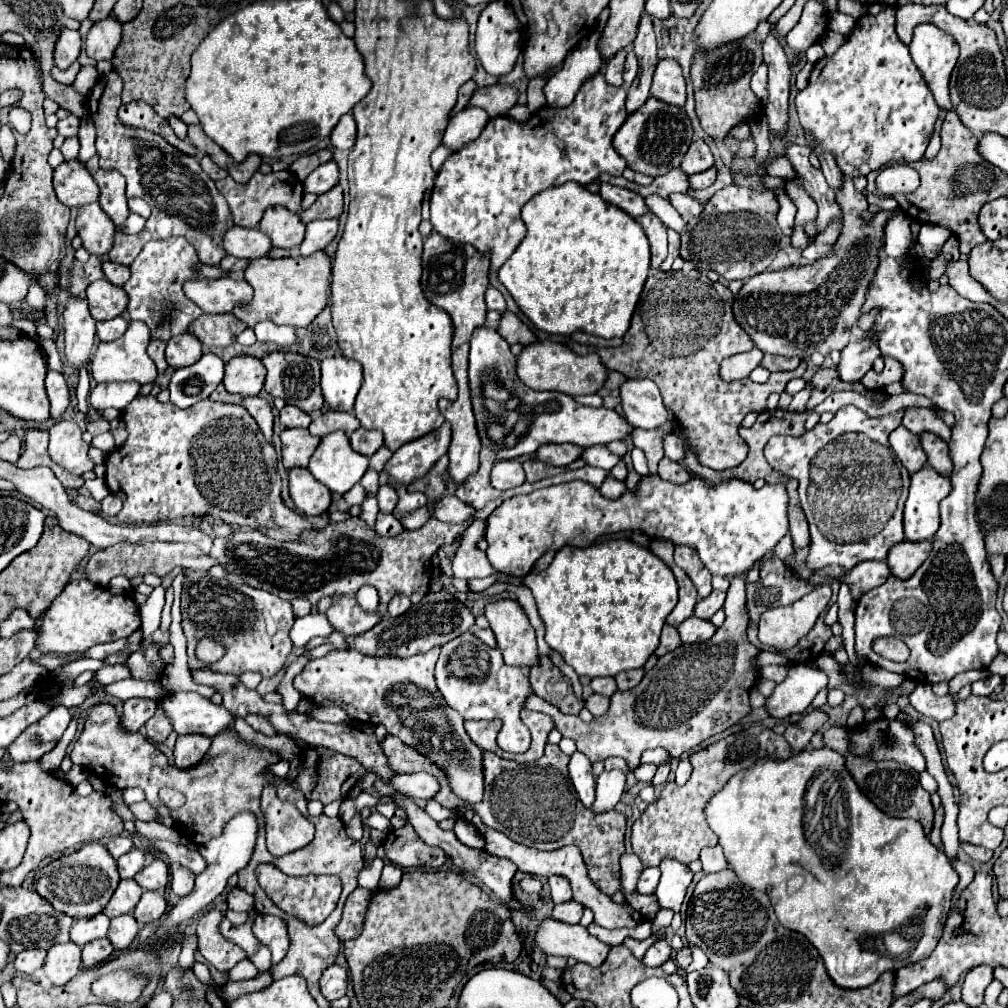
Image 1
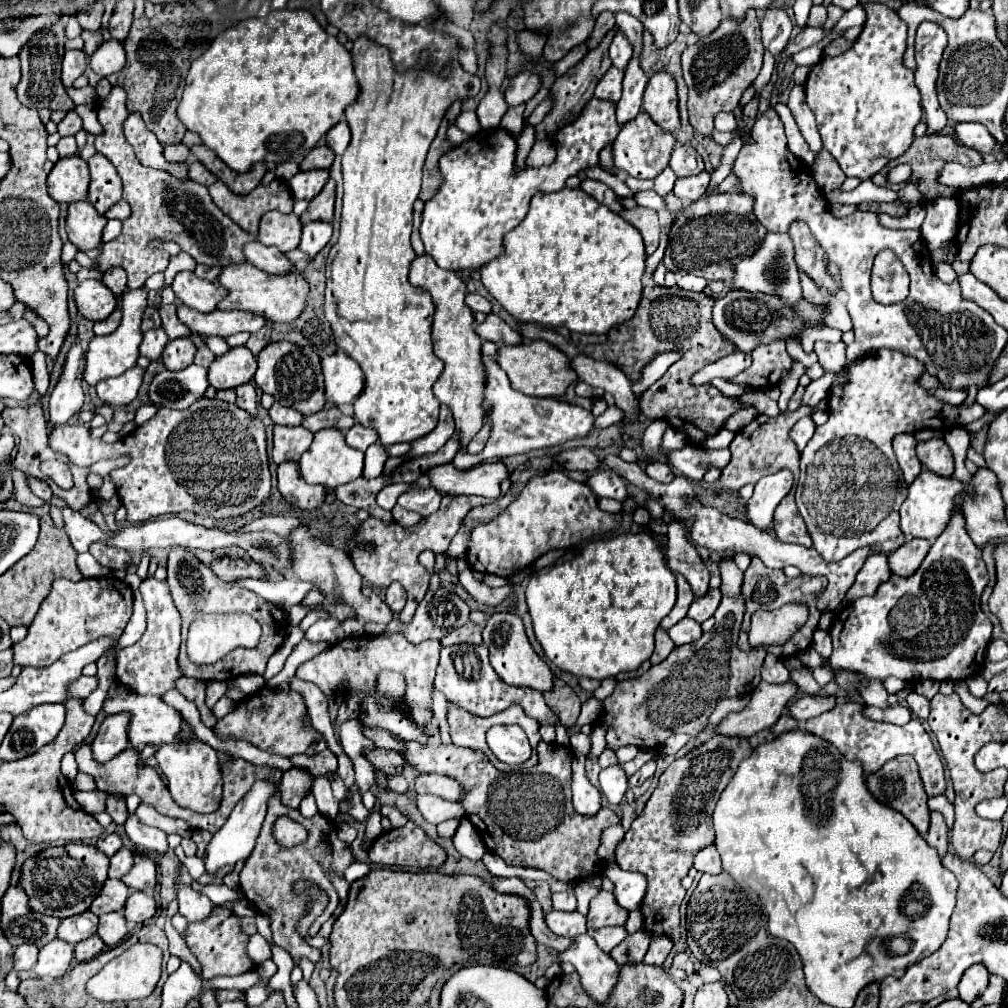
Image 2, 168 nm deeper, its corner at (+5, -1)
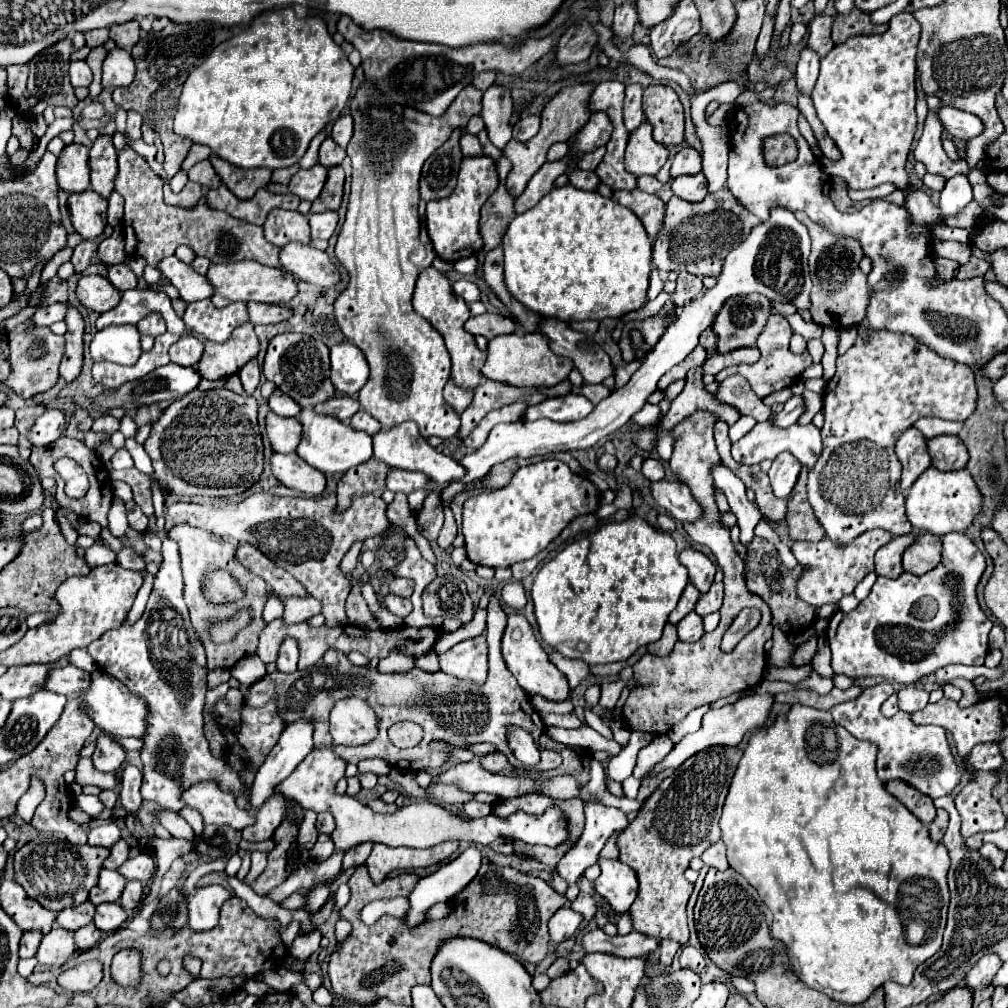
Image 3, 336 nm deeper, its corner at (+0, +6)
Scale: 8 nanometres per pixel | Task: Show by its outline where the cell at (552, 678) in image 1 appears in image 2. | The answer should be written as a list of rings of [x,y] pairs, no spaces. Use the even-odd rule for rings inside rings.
[[[555,678],[555,690],[543,694],[547,706],[559,716],[559,722],[569,728],[577,722],[579,710],[581,710],[581,702],[577,698],[577,694],[559,678]]]

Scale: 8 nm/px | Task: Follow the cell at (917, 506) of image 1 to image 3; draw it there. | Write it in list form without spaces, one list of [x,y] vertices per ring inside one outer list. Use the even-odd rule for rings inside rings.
[[[928,467],[906,495],[906,515],[912,527],[942,536],[950,531],[966,531],[982,511],[982,493],[966,468],[942,472]]]

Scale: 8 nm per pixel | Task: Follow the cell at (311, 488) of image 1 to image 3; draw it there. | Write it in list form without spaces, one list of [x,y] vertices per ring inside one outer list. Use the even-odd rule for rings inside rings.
[[[274,453],[272,471],[282,485],[296,489],[300,493],[306,493],[308,497],[322,495],[326,489],[324,473],[320,473],[314,467],[310,467],[308,463],[304,463],[304,459],[300,459],[296,453],[288,453],[288,455]]]

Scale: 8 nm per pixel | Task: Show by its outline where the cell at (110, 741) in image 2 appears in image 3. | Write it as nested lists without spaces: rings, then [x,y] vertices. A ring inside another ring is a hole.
[[[100,735],[96,739],[96,751],[92,755],[92,761],[98,771],[104,771],[104,773],[116,771],[124,763],[124,757],[126,757],[126,751],[116,739],[112,739],[112,735]]]

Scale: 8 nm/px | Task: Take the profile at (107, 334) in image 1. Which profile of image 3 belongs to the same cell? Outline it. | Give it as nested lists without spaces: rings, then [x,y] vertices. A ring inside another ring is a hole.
[[[140,289],[124,291],[120,303],[112,311],[106,311],[96,319],[96,329],[104,329],[108,325],[124,325],[124,323],[138,325],[138,321],[144,315],[150,315],[152,311],[156,311],[164,317],[164,321],[168,325],[168,333],[193,335],[203,342],[206,341],[203,335],[192,333],[184,327],[184,321],[174,313],[170,299],[168,299],[168,295],[164,295],[164,291],[152,291],[152,289],[148,289],[148,291],[140,291]]]

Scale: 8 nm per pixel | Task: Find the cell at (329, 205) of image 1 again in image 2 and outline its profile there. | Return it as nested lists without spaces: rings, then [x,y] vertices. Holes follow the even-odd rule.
[[[329,178],[321,194],[309,202],[309,208],[303,212],[301,218],[331,218],[333,220],[333,204],[335,204],[335,180]]]

